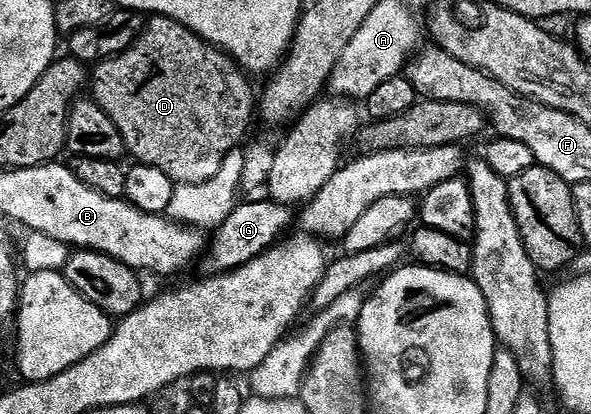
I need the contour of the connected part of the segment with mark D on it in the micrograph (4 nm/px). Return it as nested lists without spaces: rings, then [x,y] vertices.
[[[151,16],[146,19],[139,39],[126,52],[117,54],[114,58],[107,58],[94,67],[93,86],[95,82],[95,94],[93,94],[93,98],[107,113],[109,120],[113,120],[113,124],[117,126],[117,132],[123,137],[126,153],[132,154],[136,163],[157,168],[161,172],[165,172],[165,176],[169,176],[172,182],[180,186],[188,186],[189,184],[201,184],[205,180],[217,176],[225,156],[248,137],[248,135],[246,136],[247,125],[251,122],[251,110],[253,114],[256,109],[257,98],[255,94],[254,96],[251,95],[251,86],[247,83],[246,77],[248,78],[248,75],[228,55],[215,49],[205,39],[194,34],[189,28],[182,26],[180,22],[175,22],[171,18]]]

